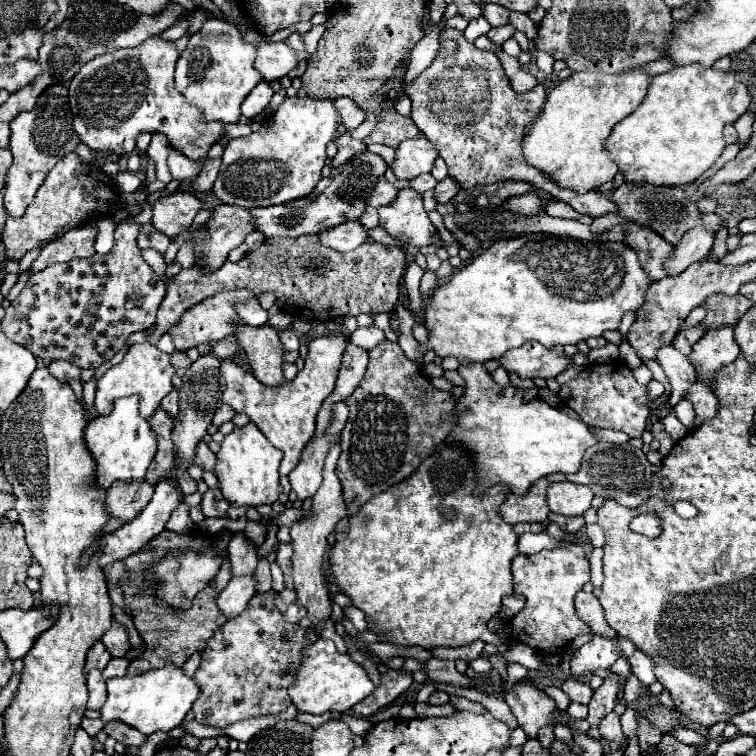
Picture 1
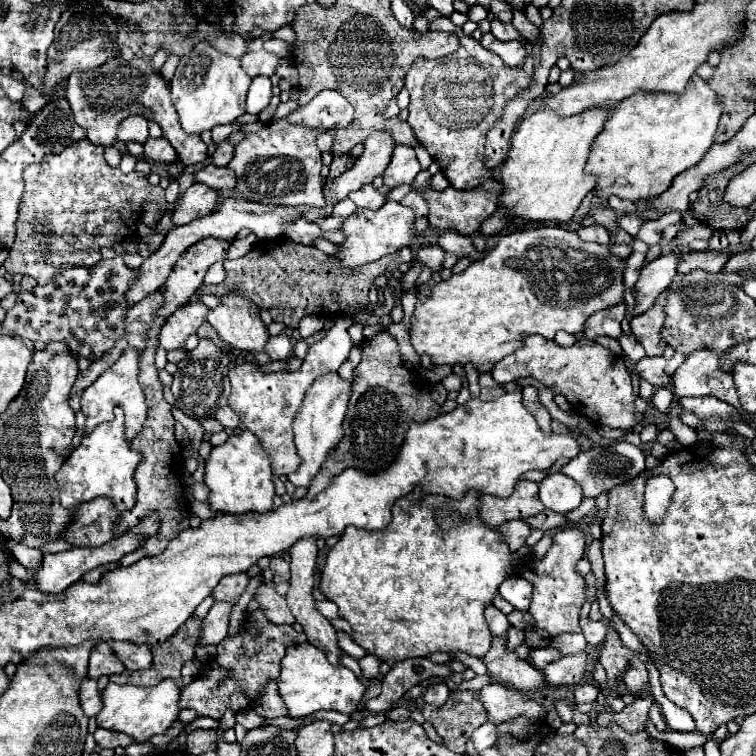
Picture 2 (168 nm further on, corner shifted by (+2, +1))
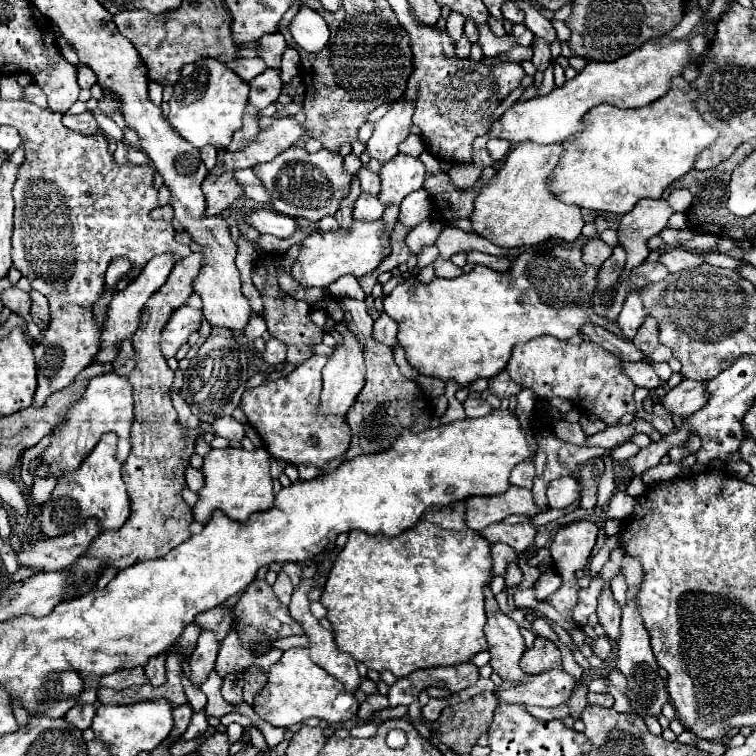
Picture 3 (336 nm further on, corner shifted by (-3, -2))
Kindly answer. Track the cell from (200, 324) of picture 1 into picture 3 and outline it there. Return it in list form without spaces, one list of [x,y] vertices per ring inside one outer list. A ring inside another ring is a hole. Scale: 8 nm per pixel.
[[[188,305],[180,307],[176,313],[172,313],[172,319],[164,325],[164,331],[162,331],[162,355],[166,359],[174,357],[180,349],[180,345],[184,345],[188,341],[188,337],[198,331],[200,327],[200,321],[202,321],[202,311],[196,311]]]

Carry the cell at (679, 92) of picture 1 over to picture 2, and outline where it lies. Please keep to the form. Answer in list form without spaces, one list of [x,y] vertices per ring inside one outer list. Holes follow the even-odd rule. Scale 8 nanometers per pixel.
[[[693,76],[683,94],[669,94],[669,92],[635,92],[619,102],[619,106],[613,110],[613,116],[605,122],[605,128],[593,142],[589,160],[585,170],[599,176],[599,182],[595,186],[595,194],[601,198],[607,198],[611,194],[627,200],[641,200],[641,198],[653,198],[663,194],[673,178],[681,174],[683,170],[695,166],[707,148],[713,144],[713,136],[717,130],[717,122],[723,114],[723,102],[721,98],[709,88],[705,80],[699,76]]]

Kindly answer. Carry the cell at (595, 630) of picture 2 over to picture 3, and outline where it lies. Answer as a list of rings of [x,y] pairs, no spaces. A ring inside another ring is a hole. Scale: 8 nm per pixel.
[[[596,637],[594,641],[592,641],[592,651],[594,651],[594,655],[598,655],[602,661],[612,653],[612,643],[610,643],[610,639],[608,637]]]

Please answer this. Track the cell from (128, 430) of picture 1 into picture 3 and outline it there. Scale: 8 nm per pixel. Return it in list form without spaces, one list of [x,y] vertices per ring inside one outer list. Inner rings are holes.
[[[106,433],[74,473],[68,473],[58,479],[50,501],[42,505],[38,515],[38,525],[44,537],[52,539],[52,537],[66,535],[74,527],[80,527],[90,517],[98,519],[102,531],[122,527],[122,523],[130,515],[130,499],[120,473],[122,463],[118,463],[114,457],[116,441],[118,437],[114,433]]]

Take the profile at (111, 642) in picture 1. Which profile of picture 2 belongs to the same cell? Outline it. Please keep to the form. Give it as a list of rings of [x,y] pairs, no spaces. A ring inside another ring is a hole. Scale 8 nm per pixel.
[[[107,642],[111,644],[111,650],[115,652],[115,656],[119,656],[119,660],[125,664],[127,670],[141,670],[141,668],[149,668],[151,666],[151,652],[147,644],[131,644],[131,642]]]

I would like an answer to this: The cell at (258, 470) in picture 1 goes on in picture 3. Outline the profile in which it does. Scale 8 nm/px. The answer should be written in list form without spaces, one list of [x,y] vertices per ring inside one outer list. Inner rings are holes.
[[[210,449],[202,463],[204,487],[198,491],[198,503],[192,507],[194,521],[206,525],[212,511],[220,509],[234,521],[246,521],[256,511],[268,511],[274,503],[272,477],[270,477],[270,455],[266,449]]]

